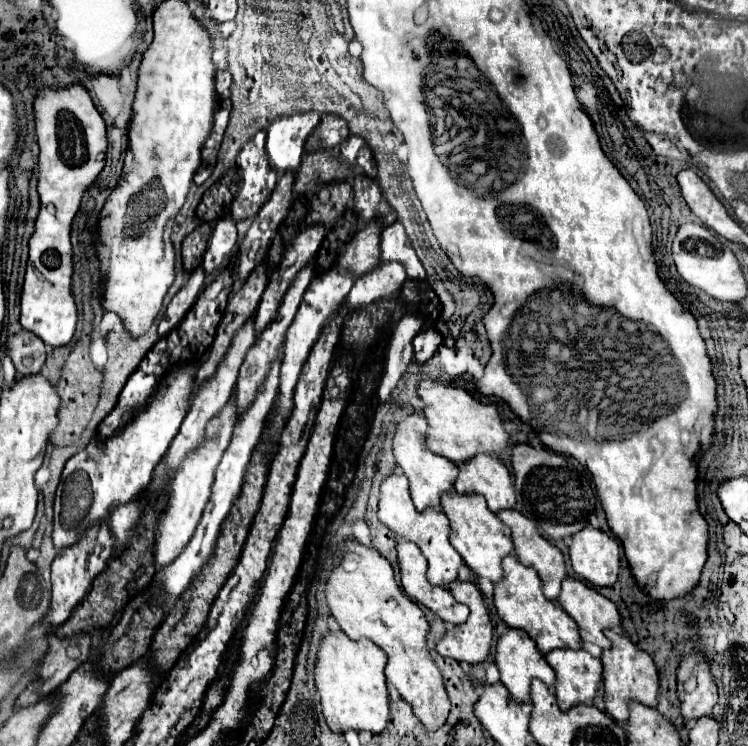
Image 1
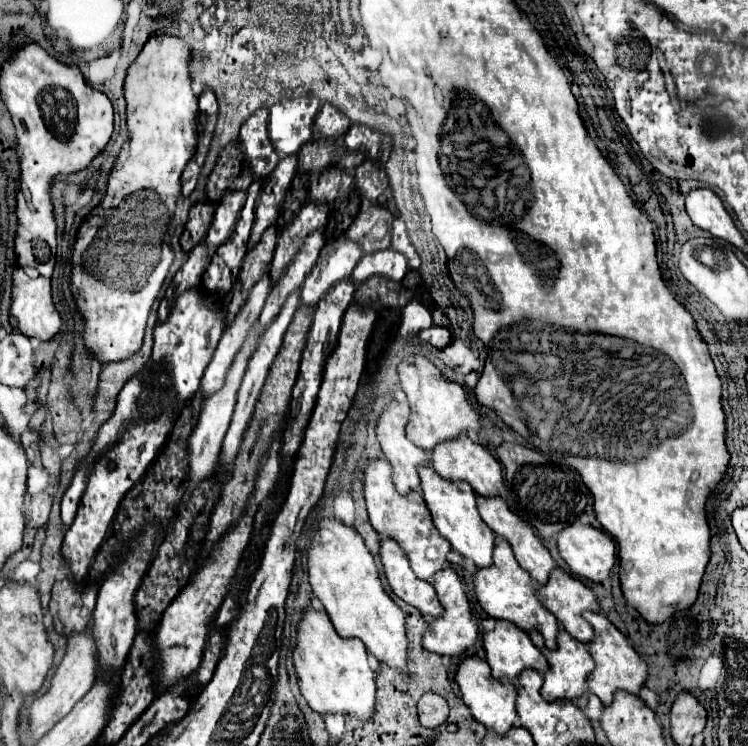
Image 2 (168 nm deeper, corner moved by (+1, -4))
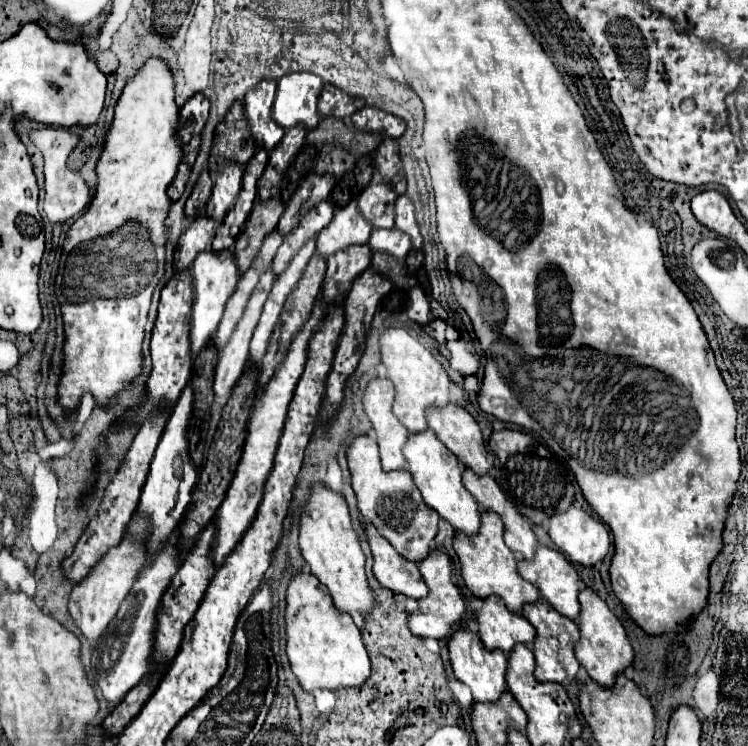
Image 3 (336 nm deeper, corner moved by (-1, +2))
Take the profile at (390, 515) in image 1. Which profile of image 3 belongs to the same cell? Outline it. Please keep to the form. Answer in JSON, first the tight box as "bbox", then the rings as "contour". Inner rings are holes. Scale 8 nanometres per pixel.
{"bbox":[347,436,439,562],"contour":[[[371,436],[355,438],[347,448],[347,460],[353,480],[353,490],[357,494],[359,512],[367,522],[371,522],[391,546],[411,562],[421,562],[433,550],[433,538],[439,532],[439,514],[423,504],[421,492],[407,470],[383,472],[379,460],[379,446]]]}

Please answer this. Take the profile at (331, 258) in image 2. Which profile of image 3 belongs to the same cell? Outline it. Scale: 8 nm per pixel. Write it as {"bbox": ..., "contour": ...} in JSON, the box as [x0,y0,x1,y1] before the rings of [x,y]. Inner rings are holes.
{"bbox":[317,202,371,260],"contour":[[[349,202],[343,208],[335,210],[335,216],[327,228],[317,236],[317,254],[325,260],[355,244],[367,244],[371,236],[371,224],[365,222],[355,202]]]}

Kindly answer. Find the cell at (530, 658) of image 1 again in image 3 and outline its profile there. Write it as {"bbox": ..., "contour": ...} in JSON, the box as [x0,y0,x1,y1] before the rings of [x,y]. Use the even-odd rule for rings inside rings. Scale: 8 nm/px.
{"bbox":[477,596,535,654],"contour":[[[489,596],[483,600],[483,610],[477,612],[479,636],[487,650],[503,650],[509,654],[515,644],[531,644],[535,640],[533,626],[521,616],[505,608],[501,598]]]}

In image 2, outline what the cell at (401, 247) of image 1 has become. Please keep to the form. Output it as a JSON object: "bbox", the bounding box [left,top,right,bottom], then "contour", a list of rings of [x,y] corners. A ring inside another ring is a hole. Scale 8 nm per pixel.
{"bbox":[391,218,419,270],"contour":[[[395,218],[395,222],[393,222],[393,244],[391,244],[391,246],[393,246],[397,252],[403,252],[403,254],[407,256],[411,268],[415,268],[415,270],[419,268],[419,256],[417,256],[413,244],[411,244],[411,240],[409,240],[409,234],[407,234],[407,230],[405,230],[403,218]]]}

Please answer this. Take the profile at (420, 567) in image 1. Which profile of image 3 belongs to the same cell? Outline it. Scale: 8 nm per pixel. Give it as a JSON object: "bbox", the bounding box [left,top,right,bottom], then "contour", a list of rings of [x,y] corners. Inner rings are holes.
{"bbox":[365,522,429,600],"contour":[[[365,522],[365,530],[375,560],[373,574],[379,580],[379,584],[415,600],[425,598],[429,588],[425,586],[425,580],[421,578],[417,564],[401,558],[401,554],[393,550],[393,546],[377,532],[373,524]]]}

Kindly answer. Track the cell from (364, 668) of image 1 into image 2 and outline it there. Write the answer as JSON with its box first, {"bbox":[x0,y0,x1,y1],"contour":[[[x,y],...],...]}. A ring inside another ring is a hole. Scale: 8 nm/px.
{"bbox":[293,606,375,720],"contour":[[[307,606],[297,624],[297,644],[293,648],[293,666],[299,690],[315,712],[353,714],[369,720],[375,708],[375,672],[367,662],[367,650],[357,638],[341,638],[327,612]]]}

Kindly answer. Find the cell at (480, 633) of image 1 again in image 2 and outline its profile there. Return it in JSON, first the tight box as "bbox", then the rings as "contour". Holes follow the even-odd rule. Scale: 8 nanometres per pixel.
{"bbox":[423,568,477,656],"contour":[[[445,568],[445,570],[439,570],[431,582],[443,606],[443,614],[437,616],[433,622],[429,622],[429,628],[423,634],[423,648],[441,656],[463,656],[465,650],[477,642],[477,622],[471,616],[469,600],[463,592],[461,580],[451,568]]]}

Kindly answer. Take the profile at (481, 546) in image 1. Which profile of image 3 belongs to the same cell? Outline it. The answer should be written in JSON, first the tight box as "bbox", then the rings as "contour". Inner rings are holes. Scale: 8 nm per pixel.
{"bbox":[403,428,481,538],"contour":[[[429,428],[425,432],[411,434],[409,442],[403,448],[403,454],[409,462],[409,470],[415,478],[417,488],[423,494],[425,504],[433,508],[443,520],[447,520],[455,532],[465,534],[469,538],[475,536],[481,528],[481,508],[461,482],[461,476],[463,476],[461,464],[457,462],[457,458],[453,458],[453,454],[449,454],[449,450],[445,450],[445,446],[441,446],[433,430]]]}

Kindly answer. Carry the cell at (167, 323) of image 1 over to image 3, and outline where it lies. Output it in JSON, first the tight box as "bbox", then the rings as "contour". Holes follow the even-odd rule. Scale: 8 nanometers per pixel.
{"bbox":[175,216,215,272],"contour":[[[199,216],[195,218],[187,230],[183,232],[177,252],[175,252],[175,272],[187,270],[193,260],[197,258],[197,254],[205,252],[211,248],[213,242],[213,234],[215,234],[215,222],[207,216]]]}

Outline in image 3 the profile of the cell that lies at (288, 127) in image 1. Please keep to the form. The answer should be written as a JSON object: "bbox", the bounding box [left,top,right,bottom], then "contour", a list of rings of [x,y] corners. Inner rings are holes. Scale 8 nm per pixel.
{"bbox":[273,72,323,130],"contour":[[[311,72],[287,74],[277,82],[277,96],[273,104],[273,118],[281,128],[305,126],[313,130],[321,116],[317,110],[323,82]]]}

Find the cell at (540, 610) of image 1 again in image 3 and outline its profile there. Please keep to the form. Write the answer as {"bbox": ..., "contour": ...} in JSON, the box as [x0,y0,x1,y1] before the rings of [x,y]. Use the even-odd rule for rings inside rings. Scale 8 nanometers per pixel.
{"bbox":[453,510,541,612],"contour":[[[483,510],[481,532],[475,538],[467,538],[467,536],[457,534],[455,542],[453,542],[453,548],[455,548],[455,552],[461,560],[461,576],[465,580],[465,586],[473,592],[473,596],[487,598],[491,594],[497,594],[499,598],[503,598],[505,606],[511,612],[521,612],[525,604],[539,602],[541,594],[535,586],[531,586],[529,582],[525,582],[519,576],[515,554],[509,550],[509,546],[505,546],[503,532],[505,532],[505,526],[503,526],[501,518],[493,512]]]}

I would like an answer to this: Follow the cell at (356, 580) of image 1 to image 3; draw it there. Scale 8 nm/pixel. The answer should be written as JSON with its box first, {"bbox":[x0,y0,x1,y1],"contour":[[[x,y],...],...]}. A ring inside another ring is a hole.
{"bbox":[299,484,377,618],"contour":[[[313,484],[313,494],[301,512],[299,546],[303,558],[311,568],[311,574],[317,576],[323,582],[323,586],[327,586],[339,612],[357,612],[363,618],[371,616],[371,612],[377,606],[377,598],[367,582],[365,554],[359,544],[359,536],[351,524],[345,498],[329,490],[325,484]]]}

